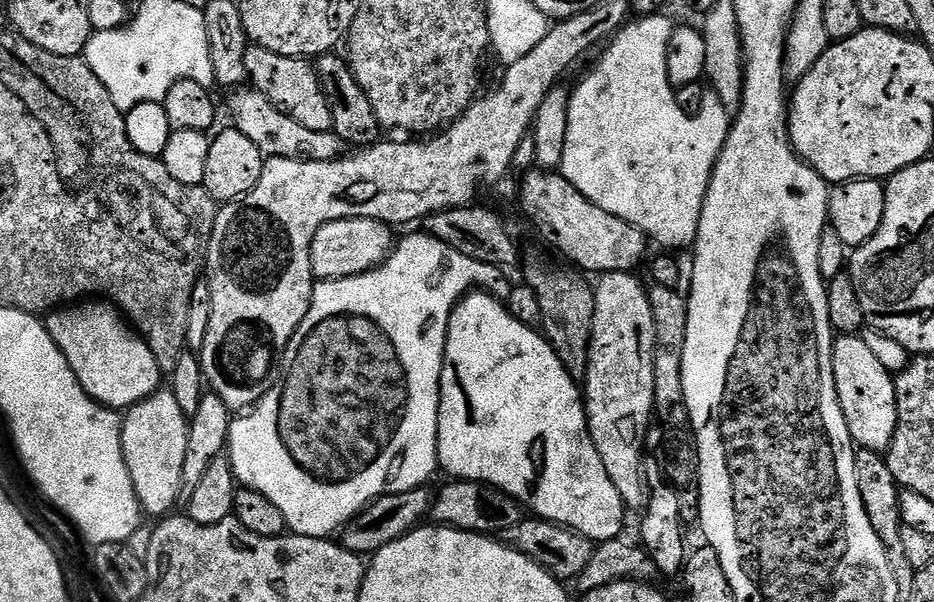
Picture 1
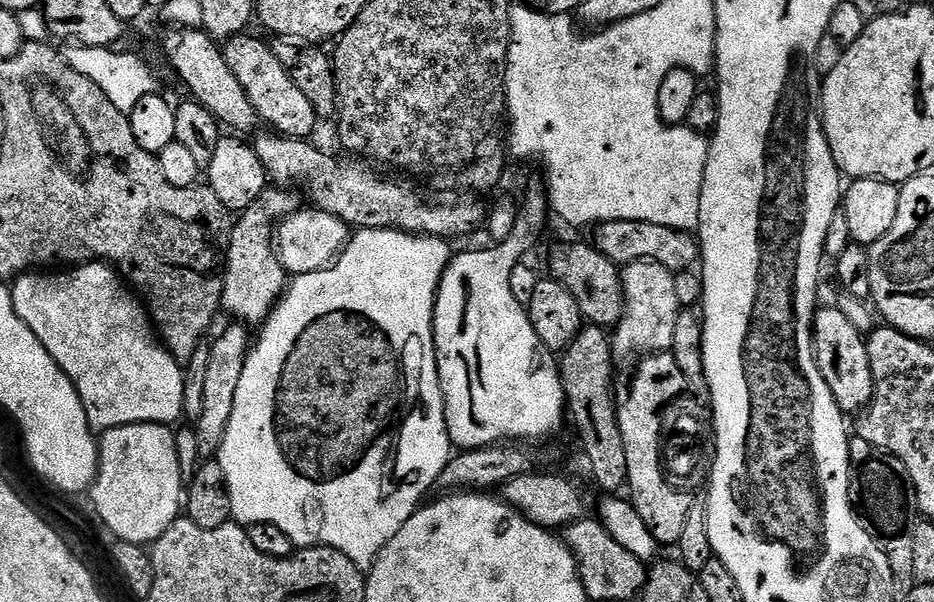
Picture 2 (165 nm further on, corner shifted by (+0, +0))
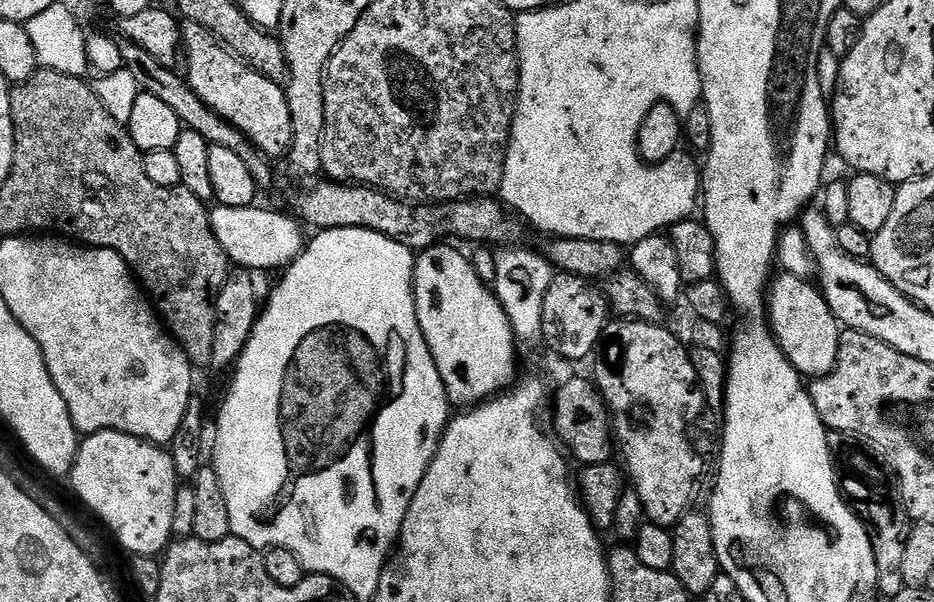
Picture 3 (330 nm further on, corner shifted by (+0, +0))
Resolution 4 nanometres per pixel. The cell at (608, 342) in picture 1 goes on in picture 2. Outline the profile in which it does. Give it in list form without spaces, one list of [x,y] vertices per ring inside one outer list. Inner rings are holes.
[[[639,260],[623,265],[620,277],[624,291],[624,313],[611,337],[613,353],[617,357],[635,357],[637,354],[669,351],[674,338],[674,322],[682,311],[678,293],[674,290],[676,273],[653,260]]]

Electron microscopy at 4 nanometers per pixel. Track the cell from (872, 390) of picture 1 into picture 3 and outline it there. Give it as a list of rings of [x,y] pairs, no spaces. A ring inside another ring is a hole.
[[[789,272],[777,275],[766,292],[766,316],[772,335],[801,377],[819,378],[834,370],[838,362],[842,325],[815,283],[794,278],[794,274]]]

